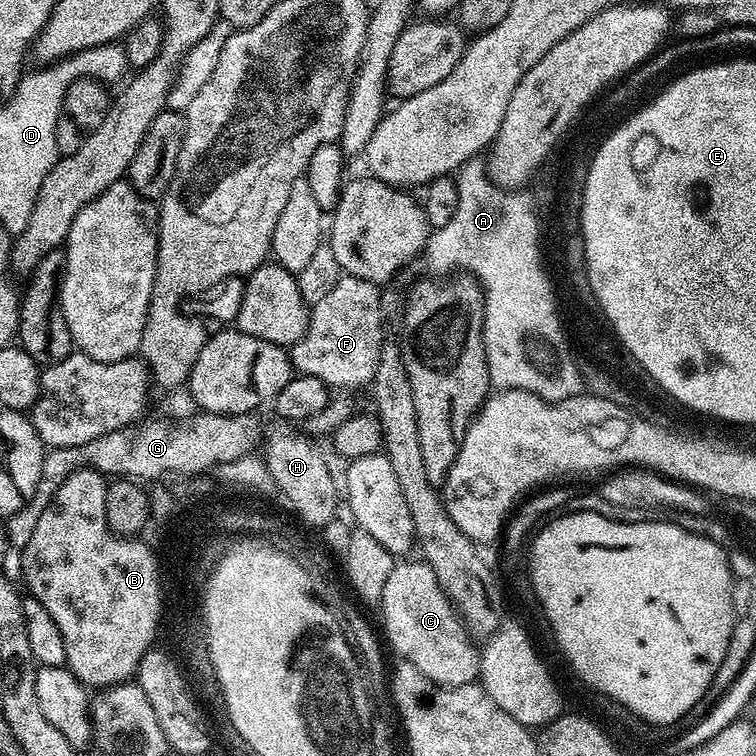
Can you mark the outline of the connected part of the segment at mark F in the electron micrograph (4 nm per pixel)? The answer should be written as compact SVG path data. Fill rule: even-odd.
M341 275L334 290L322 302L311 305L306 334L290 348L293 369L301 376L322 378L333 389L371 385L380 350L386 343L384 311L386 305L377 285Z

